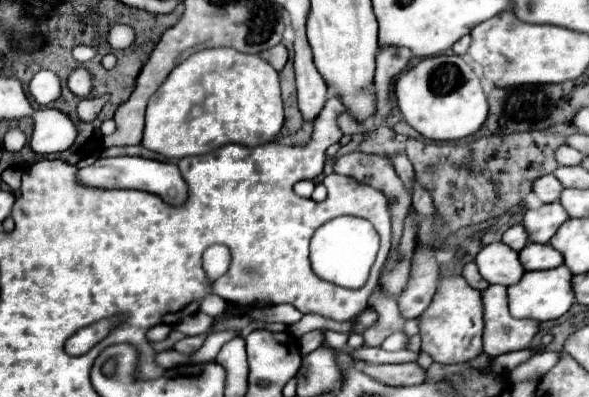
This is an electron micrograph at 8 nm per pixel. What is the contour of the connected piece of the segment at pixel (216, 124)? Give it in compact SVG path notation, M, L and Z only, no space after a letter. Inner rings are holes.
M203 49L181 65L177 65L163 85L153 93L147 105L145 135L141 145L169 159L189 155L205 155L221 145L239 143L257 147L273 141L283 127L283 103L279 89L279 73L257 55L245 55L235 49Z

